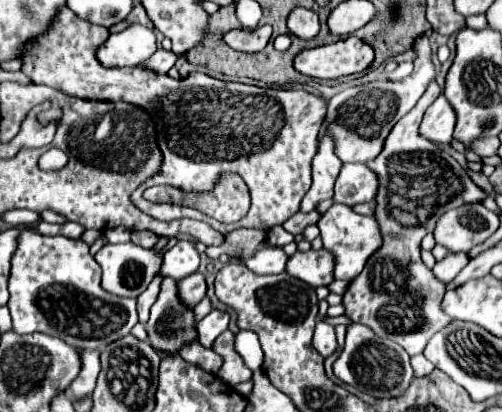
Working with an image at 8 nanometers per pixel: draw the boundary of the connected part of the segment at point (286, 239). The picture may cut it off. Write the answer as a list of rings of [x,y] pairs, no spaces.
[[[276,226],[276,228],[270,228],[270,230],[268,230],[266,242],[268,242],[270,246],[286,246],[286,244],[292,242],[292,234],[286,232],[282,226]]]

